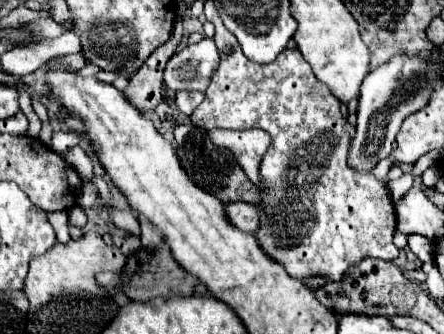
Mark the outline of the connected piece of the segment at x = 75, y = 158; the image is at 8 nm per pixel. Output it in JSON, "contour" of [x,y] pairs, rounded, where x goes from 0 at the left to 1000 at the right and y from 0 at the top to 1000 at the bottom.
{"contour":[[[164,437],[164,443],[151,455],[151,485],[155,485],[169,509],[178,509],[178,515],[191,527],[191,539],[196,539],[196,545],[205,539],[205,527],[209,527],[205,473],[187,455],[187,443],[182,443],[182,437]]]}

